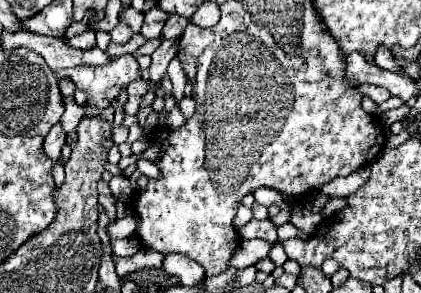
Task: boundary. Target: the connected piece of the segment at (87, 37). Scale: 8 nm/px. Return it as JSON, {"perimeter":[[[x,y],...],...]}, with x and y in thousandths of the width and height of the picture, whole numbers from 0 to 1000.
{"perimeter":[[[204,102],[176,130],[157,130],[157,143],[171,157],[171,164],[190,164],[190,171],[209,171],[209,164],[223,164],[228,157],[228,116],[219,102]]]}

